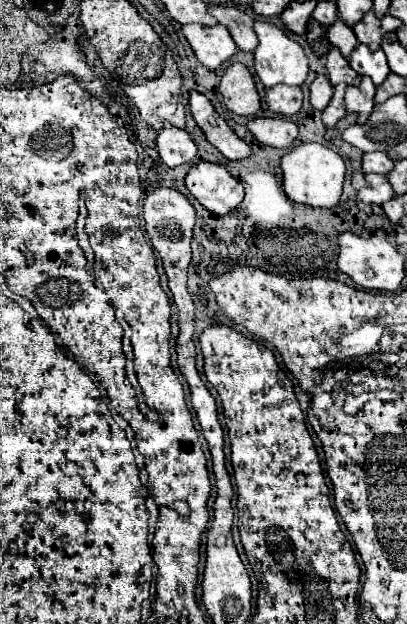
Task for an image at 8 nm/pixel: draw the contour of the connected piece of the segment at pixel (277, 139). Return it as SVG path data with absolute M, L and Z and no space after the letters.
M255 118L247 124L249 132L267 146L273 148L291 148L297 140L297 124L287 118Z

